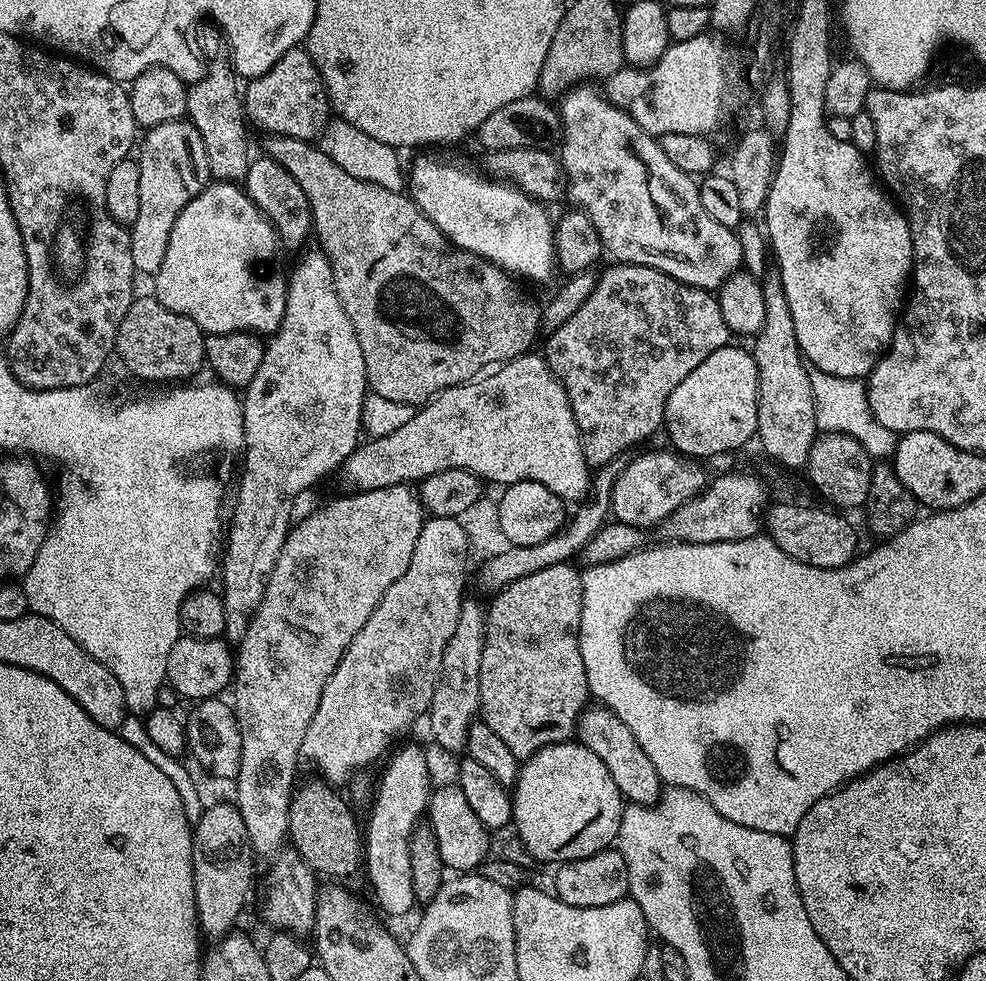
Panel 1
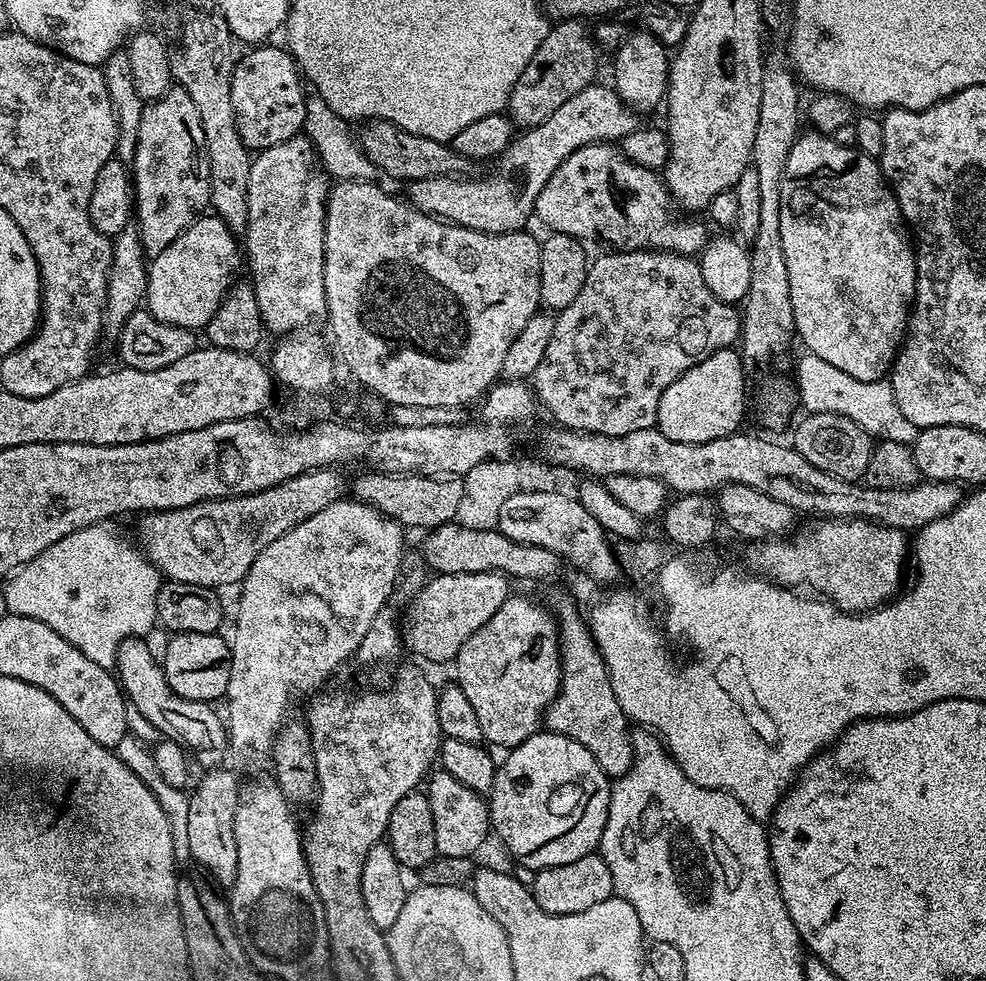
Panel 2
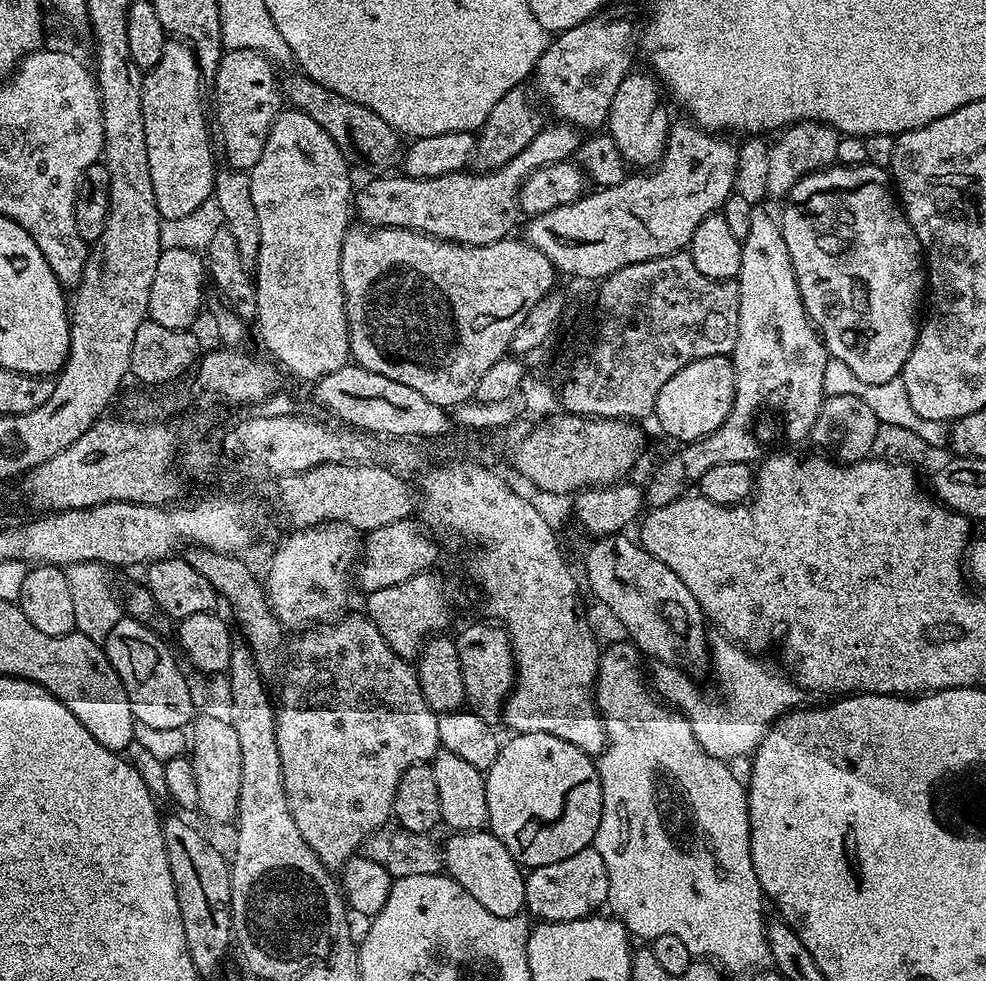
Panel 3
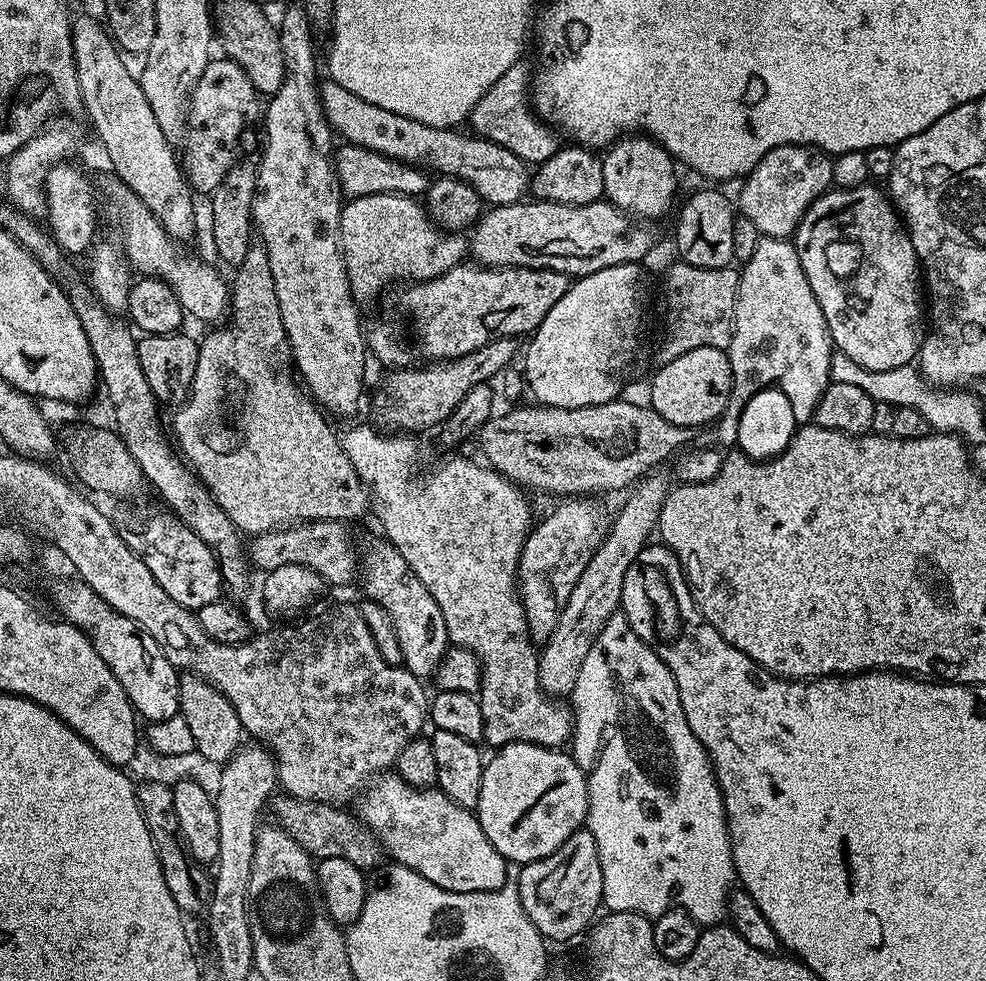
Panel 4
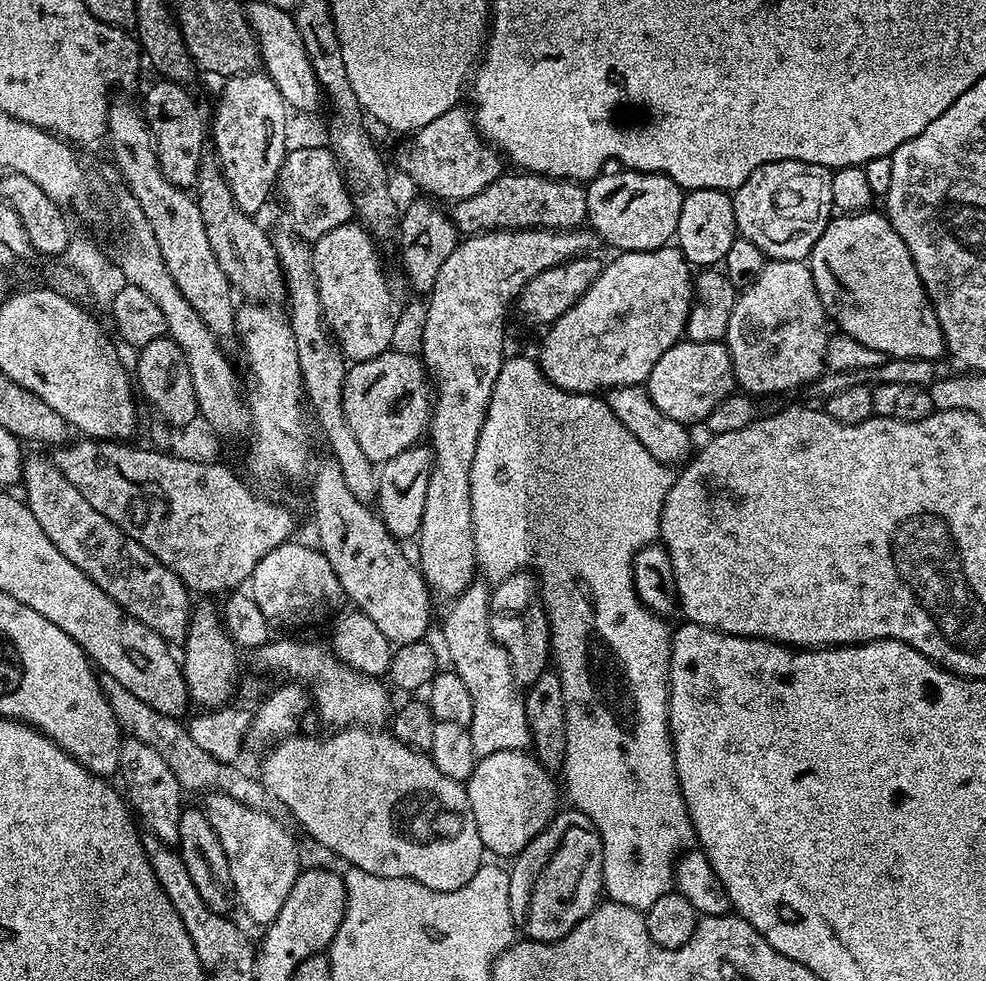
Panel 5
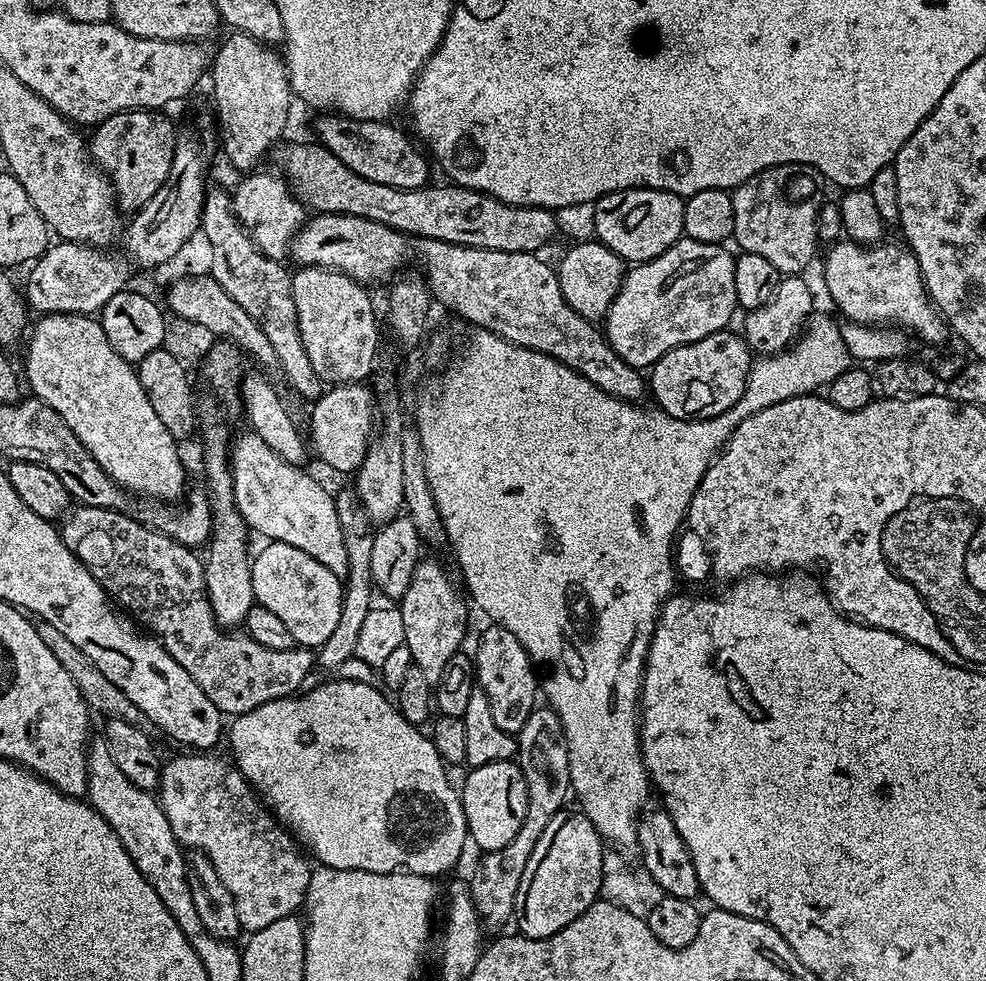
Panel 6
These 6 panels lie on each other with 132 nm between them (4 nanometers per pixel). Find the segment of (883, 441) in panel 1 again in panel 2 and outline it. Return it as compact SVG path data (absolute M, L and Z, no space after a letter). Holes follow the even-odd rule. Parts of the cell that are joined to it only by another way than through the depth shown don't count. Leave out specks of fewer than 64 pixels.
M805 351L803 355L796 364L794 388L805 413L842 414L850 418L850 422L858 422L858 426L862 426L862 430L866 430L877 441L889 440L911 446L916 440L918 430L914 422L910 422L910 418L898 410L894 390L887 379L862 382L862 378L850 378L850 374L842 374L838 366L830 366L830 362L818 358L818 354Z

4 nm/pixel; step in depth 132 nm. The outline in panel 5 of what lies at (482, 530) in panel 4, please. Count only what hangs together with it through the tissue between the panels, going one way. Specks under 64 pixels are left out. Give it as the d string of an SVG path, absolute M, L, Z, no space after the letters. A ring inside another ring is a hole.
M473 582L462 595L455 597L444 616L444 644L448 647L451 667L470 690L474 718L468 723L470 742L479 758L499 752L523 752L532 748L532 731L526 714L524 696L516 683L506 650L490 634L487 583Z

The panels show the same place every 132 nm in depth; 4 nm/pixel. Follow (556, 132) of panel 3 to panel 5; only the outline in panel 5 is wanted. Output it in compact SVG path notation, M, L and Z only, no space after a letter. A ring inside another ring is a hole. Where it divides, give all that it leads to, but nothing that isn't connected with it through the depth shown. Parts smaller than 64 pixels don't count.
M349 222L322 234L311 245L312 273L318 286L322 302L324 319L329 333L340 345L345 361L359 362L369 360L393 347L392 339L396 336L396 296L392 293L392 284L380 265L380 256L376 253L377 241L371 232L360 222Z

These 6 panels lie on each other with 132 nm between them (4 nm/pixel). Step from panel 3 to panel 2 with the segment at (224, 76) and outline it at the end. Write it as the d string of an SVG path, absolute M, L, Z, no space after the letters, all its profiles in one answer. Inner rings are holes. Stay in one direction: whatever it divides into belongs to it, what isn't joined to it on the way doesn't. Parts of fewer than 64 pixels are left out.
M272 46L253 47L241 60L239 57L230 78L230 98L234 98L234 118L238 122L238 134L242 134L242 142L250 150L278 146L278 142L286 142L301 135L306 118L306 84L291 52L284 46L268 47Z

